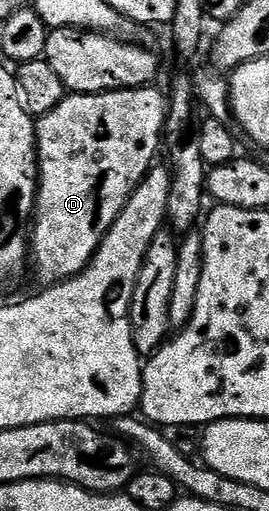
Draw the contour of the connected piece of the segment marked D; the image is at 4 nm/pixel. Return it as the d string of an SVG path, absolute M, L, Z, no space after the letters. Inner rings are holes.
M114 89L110 93L73 93L65 96L54 111L36 121L36 148L40 159L40 188L36 200L34 234L30 242L34 250L34 269L51 287L70 277L77 277L92 262L118 215L132 198L132 192L162 153L170 101L156 90Z

